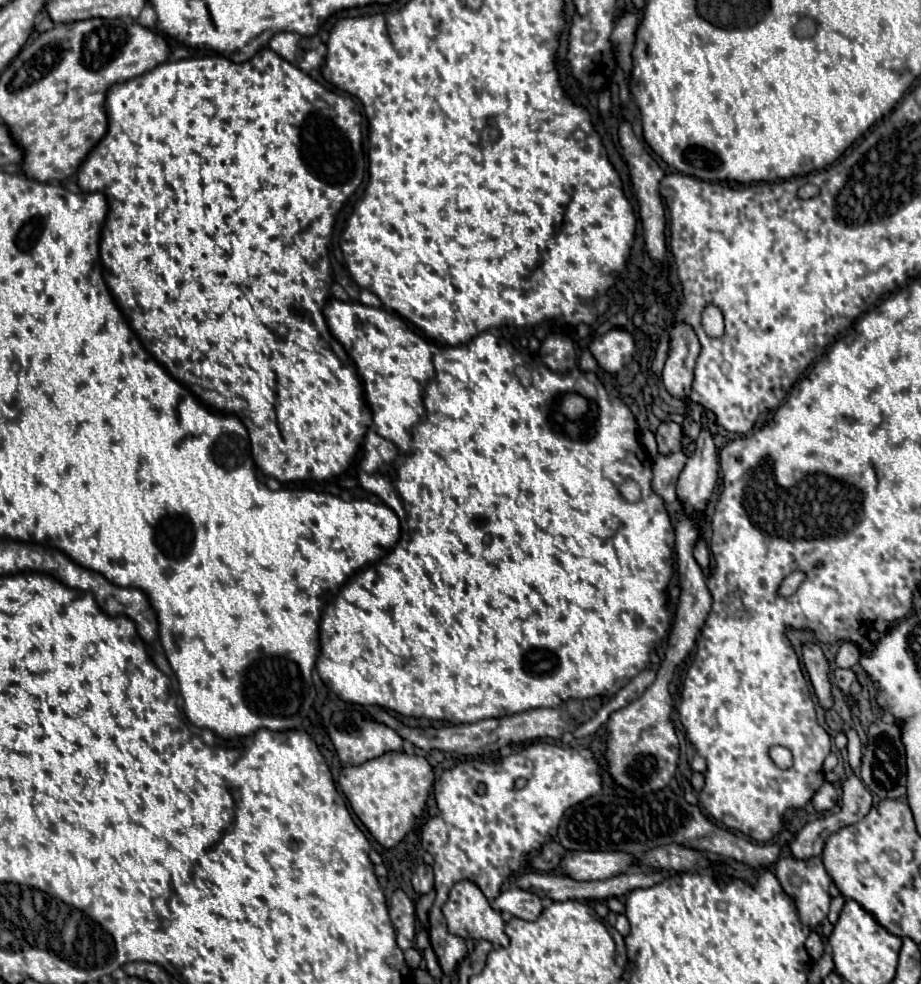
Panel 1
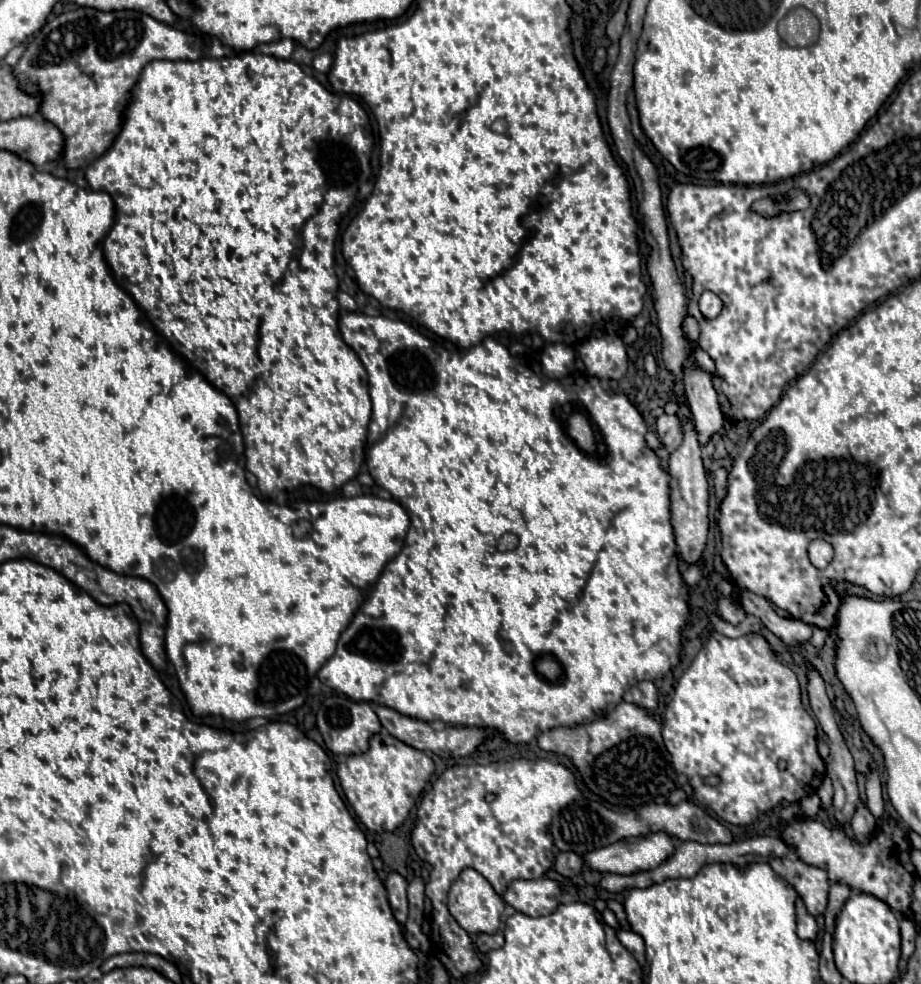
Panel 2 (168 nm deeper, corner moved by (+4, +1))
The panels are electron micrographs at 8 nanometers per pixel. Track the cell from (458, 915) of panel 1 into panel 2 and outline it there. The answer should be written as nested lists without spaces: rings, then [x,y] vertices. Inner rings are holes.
[[[464,869],[448,893],[448,911],[468,933],[498,933],[506,903],[494,893],[492,885],[474,869]]]

